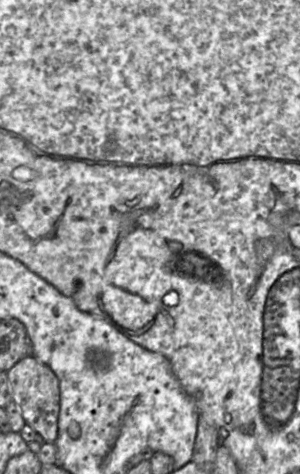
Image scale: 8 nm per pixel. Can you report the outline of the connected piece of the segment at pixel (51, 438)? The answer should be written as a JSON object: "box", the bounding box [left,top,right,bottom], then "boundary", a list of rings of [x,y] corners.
{"box":[7,356,60,443],"boundary":[[[26,356],[7,371],[14,402],[21,408],[25,423],[47,443],[55,443],[60,411],[59,380],[55,373],[33,356]]]}

